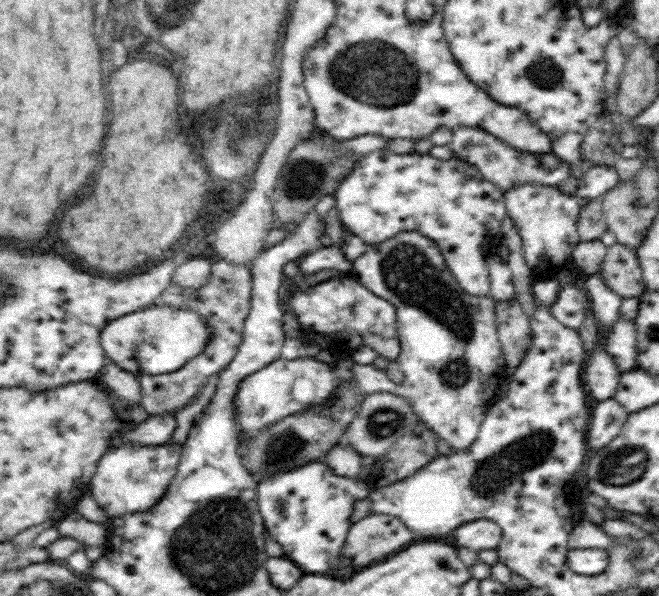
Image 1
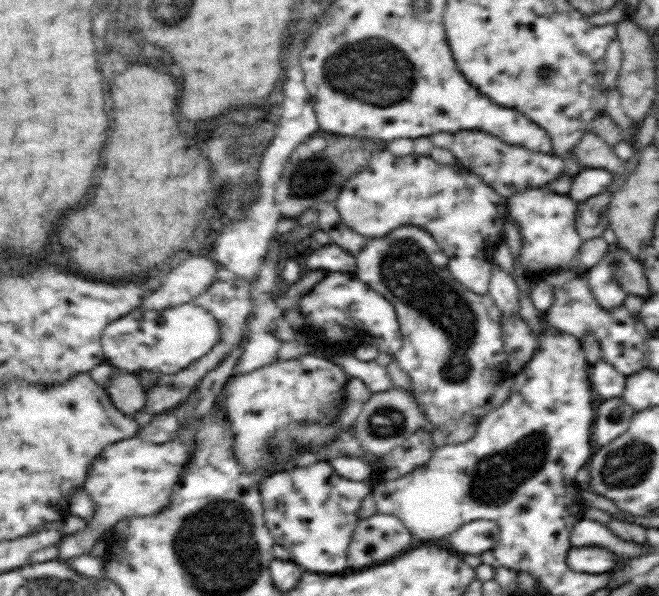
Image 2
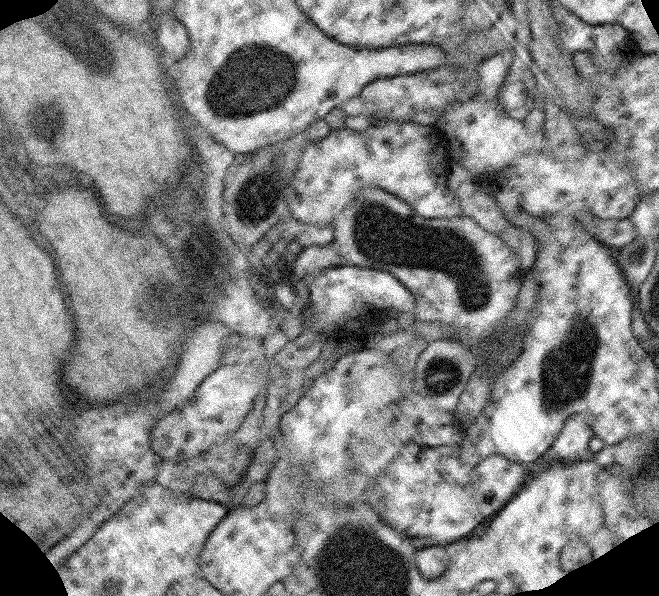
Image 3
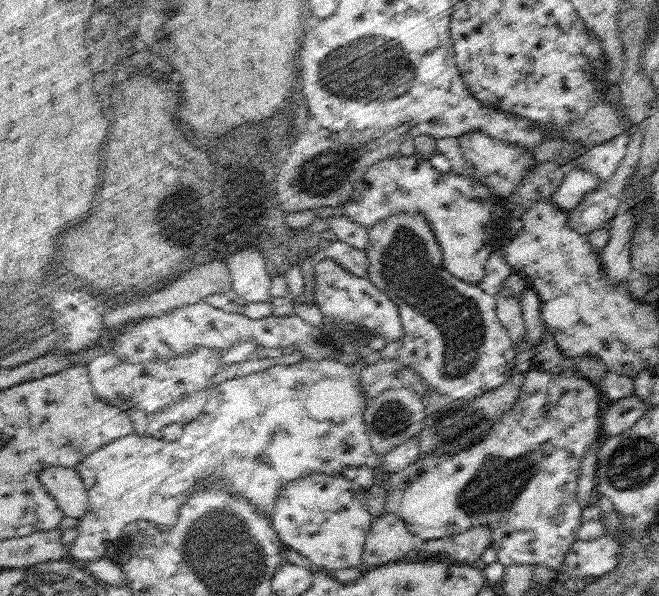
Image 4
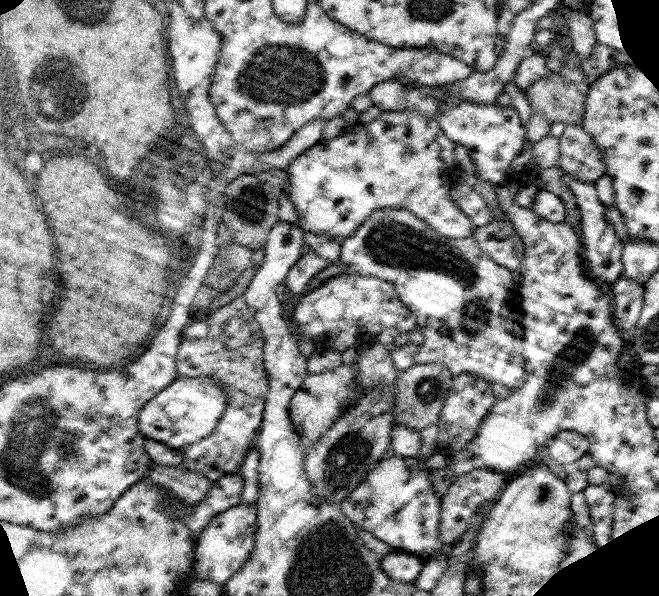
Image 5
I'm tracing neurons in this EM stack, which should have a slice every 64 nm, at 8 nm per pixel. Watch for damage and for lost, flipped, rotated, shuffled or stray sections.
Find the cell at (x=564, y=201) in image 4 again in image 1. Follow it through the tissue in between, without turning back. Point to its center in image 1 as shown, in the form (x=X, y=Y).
(x=600, y=179)

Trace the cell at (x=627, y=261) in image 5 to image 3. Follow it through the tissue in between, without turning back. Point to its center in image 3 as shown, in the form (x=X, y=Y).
(x=657, y=213)

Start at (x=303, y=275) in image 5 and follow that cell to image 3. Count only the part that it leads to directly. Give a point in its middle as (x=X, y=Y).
(x=323, y=258)

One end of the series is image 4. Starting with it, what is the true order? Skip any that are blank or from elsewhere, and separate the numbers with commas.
4, 3, 2, 1, 5

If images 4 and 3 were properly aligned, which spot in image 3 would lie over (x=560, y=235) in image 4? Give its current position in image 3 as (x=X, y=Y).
(x=498, y=129)

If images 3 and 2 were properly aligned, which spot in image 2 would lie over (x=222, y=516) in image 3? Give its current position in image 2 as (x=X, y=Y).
(x=128, y=434)

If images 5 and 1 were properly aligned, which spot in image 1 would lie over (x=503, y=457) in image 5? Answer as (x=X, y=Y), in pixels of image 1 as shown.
(x=420, y=515)

